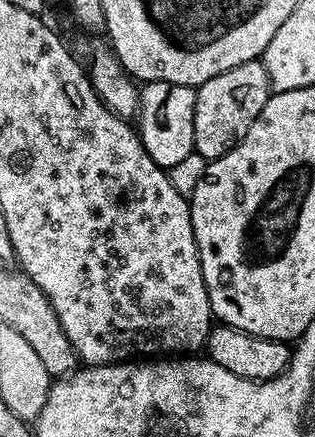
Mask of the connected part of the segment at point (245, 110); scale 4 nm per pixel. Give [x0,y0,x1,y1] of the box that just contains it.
[193,60,271,161]

